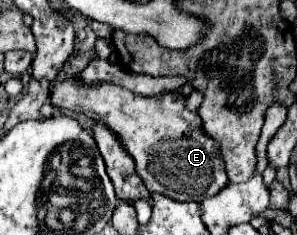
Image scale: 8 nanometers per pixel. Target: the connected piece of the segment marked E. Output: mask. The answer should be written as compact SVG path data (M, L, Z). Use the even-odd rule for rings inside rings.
M68 79L56 83L52 103L62 109L84 113L92 121L104 121L136 159L138 175L144 179L150 193L156 191L176 201L200 201L204 197L214 197L228 185L218 143L204 135L200 115L190 113L180 95L162 93L156 97L142 97L114 83L84 87L76 79Z

